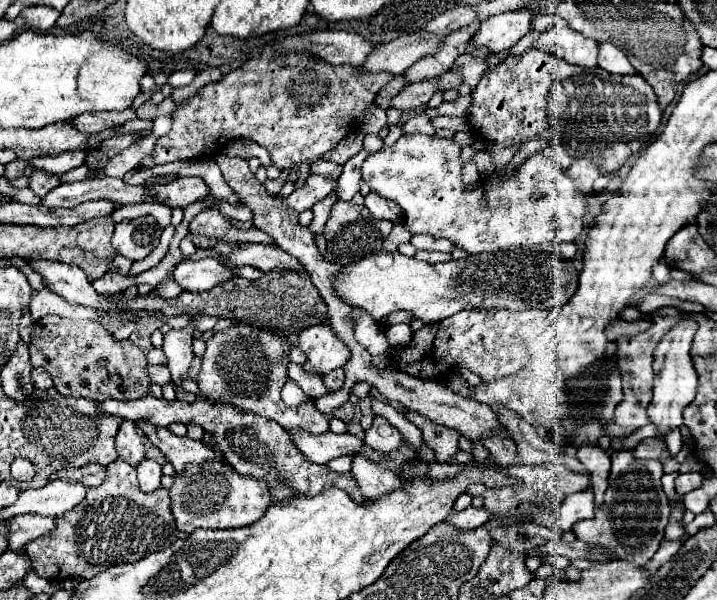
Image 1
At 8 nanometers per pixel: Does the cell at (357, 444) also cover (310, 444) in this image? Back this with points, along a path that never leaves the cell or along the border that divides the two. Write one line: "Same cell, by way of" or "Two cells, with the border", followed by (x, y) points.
Same cell, by way of (339, 441), (325, 448)

